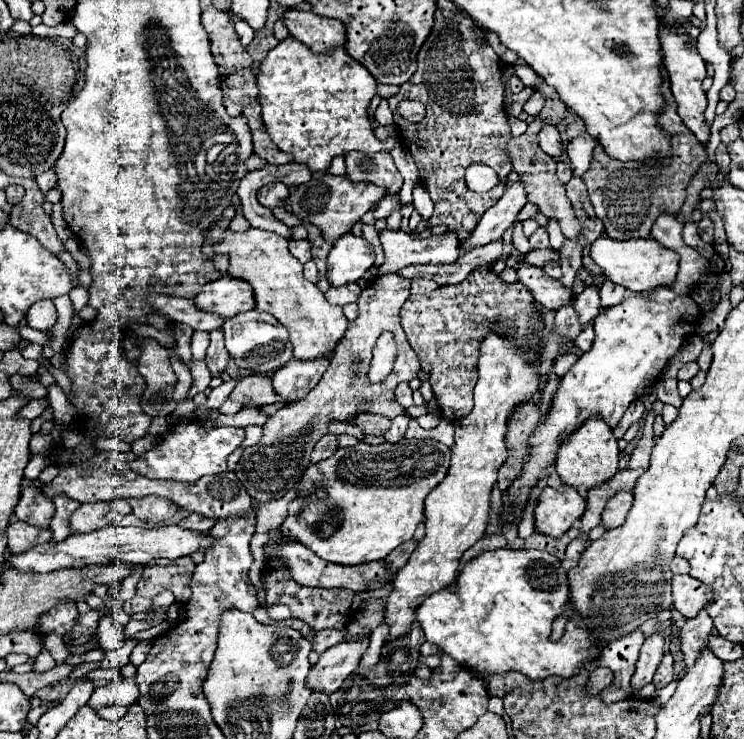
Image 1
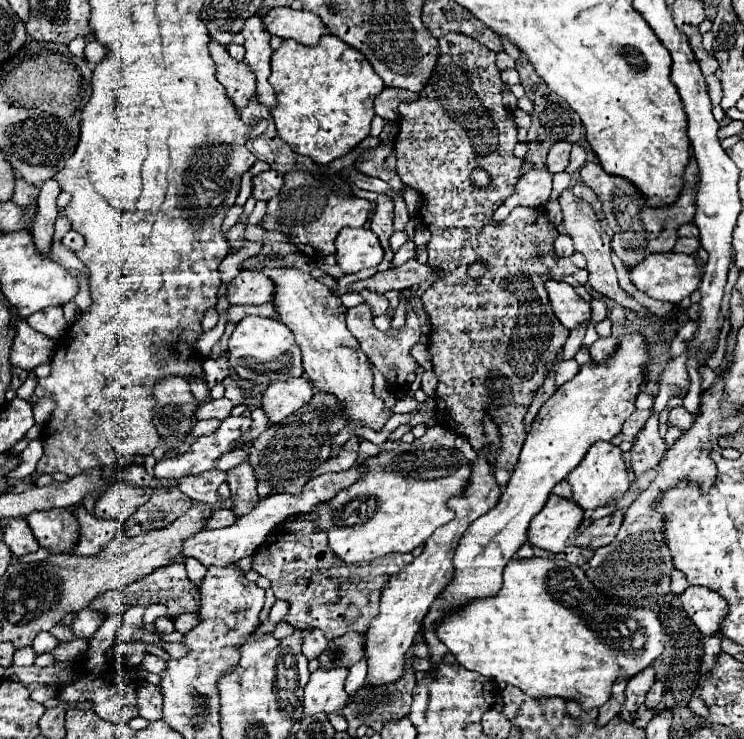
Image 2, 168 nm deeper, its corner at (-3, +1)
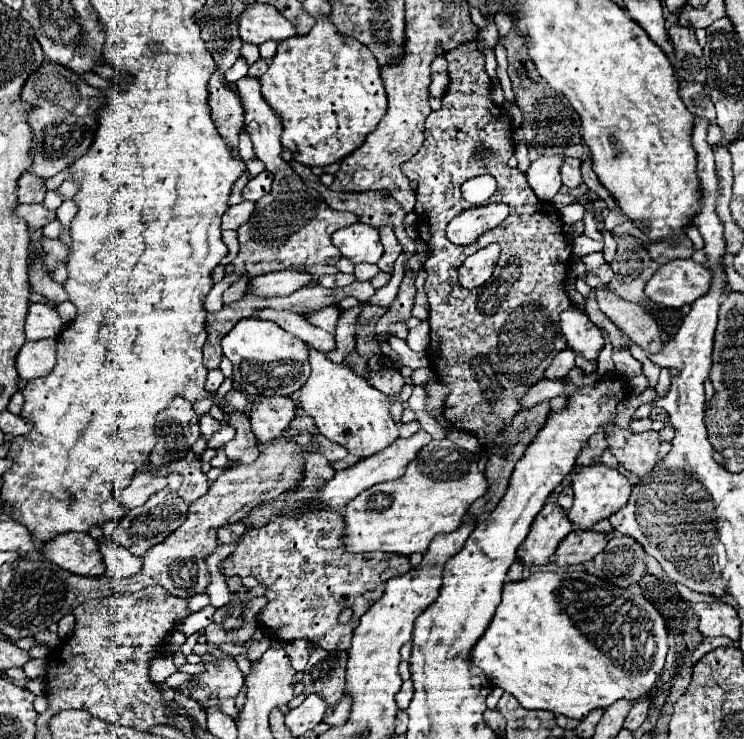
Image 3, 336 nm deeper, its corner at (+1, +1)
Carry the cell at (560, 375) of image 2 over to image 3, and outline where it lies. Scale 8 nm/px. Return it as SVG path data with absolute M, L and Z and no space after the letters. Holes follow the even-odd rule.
M540 380L528 390L528 394L524 394L524 398L520 398L520 406L526 410L544 400L552 400L554 396L560 396L564 388L566 388L564 380Z

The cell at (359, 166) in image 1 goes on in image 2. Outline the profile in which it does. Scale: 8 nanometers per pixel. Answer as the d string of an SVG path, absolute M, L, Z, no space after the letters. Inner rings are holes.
M380 194L378 196L378 210L376 210L376 214L374 214L374 218L372 218L372 222L370 222L370 230L380 238L380 242L382 242L382 248L384 248L384 260L378 264L378 272L384 272L384 270L388 270L390 268L390 262L392 262L392 250L390 250L390 244L388 244L388 240L390 240L390 236L392 236L392 198L388 198L386 194Z

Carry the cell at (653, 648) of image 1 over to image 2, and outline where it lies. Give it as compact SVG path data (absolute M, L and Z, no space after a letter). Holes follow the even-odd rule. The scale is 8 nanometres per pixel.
M648 666L648 670L642 670L640 674L636 674L636 678L628 680L626 686L626 702L620 710L620 718L622 720L634 720L634 714L638 710L638 706L644 702L646 692L650 690L650 686L656 680L656 672L654 666Z

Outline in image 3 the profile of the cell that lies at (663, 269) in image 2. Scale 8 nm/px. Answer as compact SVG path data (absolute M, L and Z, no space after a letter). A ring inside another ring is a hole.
M672 260L656 270L646 284L646 296L660 306L682 308L708 294L712 272L694 260Z

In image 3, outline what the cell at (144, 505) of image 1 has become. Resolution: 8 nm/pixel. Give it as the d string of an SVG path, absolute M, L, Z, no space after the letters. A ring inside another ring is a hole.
M164 488L156 494L152 494L144 506L132 508L118 522L118 528L114 530L112 538L118 546L124 546L124 548L132 550L132 554L144 556L150 550L150 546L154 546L156 542L164 542L164 538L168 538L168 534L172 534L178 526L182 526L186 514L188 514L188 504L174 490Z

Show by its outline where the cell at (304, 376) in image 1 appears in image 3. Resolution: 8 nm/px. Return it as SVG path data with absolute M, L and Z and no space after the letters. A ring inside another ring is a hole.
M276 396L276 398L262 398L252 404L250 408L250 422L252 432L258 444L266 444L276 440L290 424L290 420L298 414L298 408L292 398Z

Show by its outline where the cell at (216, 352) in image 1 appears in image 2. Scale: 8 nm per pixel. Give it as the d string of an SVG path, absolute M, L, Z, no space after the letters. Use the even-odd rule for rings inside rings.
M222 354L222 356L216 356L216 358L204 358L202 360L202 368L204 368L204 376L206 376L206 382L208 386L212 388L214 384L222 382L230 370L228 370L228 356Z

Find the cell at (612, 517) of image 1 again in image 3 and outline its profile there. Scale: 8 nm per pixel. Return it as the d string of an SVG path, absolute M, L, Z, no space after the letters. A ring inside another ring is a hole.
M572 530L558 546L554 554L554 562L558 566L584 564L600 554L608 544L608 534L600 534L594 530Z

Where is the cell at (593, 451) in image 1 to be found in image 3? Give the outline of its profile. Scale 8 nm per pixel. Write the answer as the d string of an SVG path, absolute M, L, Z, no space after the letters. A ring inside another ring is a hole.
M596 462L596 464L580 468L580 472L572 480L572 490L574 490L574 504L566 512L566 516L574 524L574 528L590 530L590 528L594 528L596 522L610 518L612 514L616 514L616 510L626 506L632 486L630 486L628 478L622 476L618 470Z

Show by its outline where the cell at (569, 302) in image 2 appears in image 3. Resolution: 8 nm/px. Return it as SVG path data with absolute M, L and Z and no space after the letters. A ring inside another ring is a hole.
M580 310L562 312L560 328L574 354L580 354L586 360L598 360L598 354L604 348L604 336L586 314Z

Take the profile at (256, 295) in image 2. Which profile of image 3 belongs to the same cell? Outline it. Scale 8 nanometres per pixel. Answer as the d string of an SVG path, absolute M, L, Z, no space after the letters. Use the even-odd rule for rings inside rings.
M286 268L282 272L270 272L256 276L248 284L248 292L256 296L286 296L302 286L316 286L318 276L302 272L298 268Z

